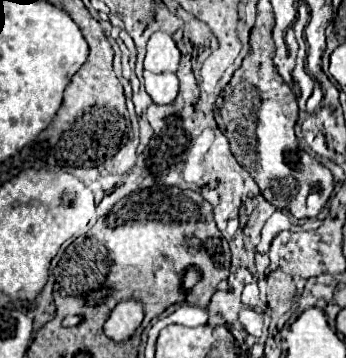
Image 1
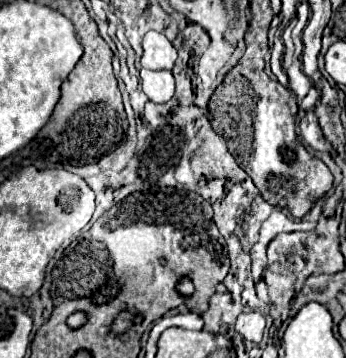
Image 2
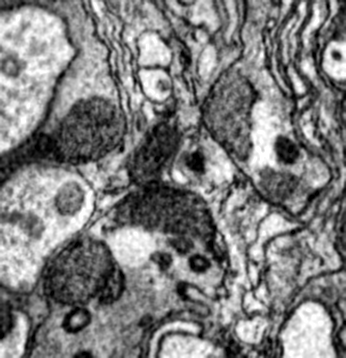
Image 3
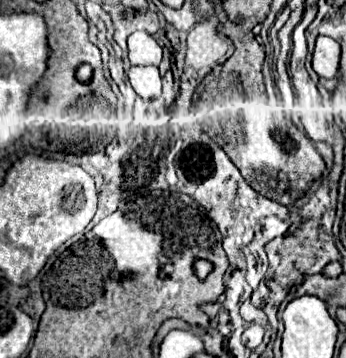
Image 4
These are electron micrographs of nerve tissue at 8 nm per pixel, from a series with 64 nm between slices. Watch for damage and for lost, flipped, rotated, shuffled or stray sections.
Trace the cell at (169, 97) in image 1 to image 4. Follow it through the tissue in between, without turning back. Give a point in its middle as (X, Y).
(146, 81)

